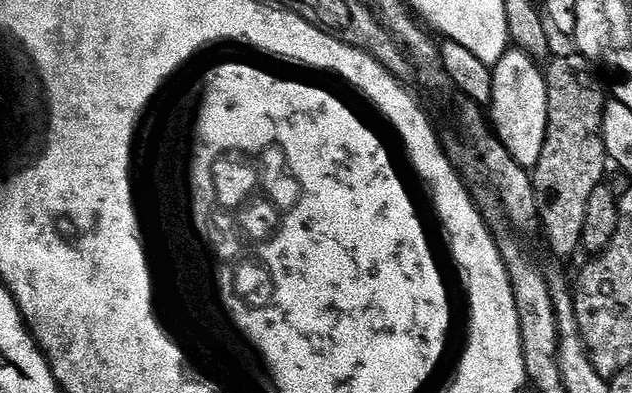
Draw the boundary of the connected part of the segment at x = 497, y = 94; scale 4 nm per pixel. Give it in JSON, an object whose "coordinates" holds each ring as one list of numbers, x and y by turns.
{"coordinates":[[509,49,491,71,491,127,509,151,510,157,520,160,521,147,530,161,543,153,548,133,548,93,550,86,542,68,526,53]]}

